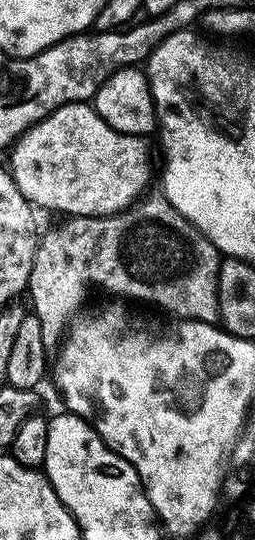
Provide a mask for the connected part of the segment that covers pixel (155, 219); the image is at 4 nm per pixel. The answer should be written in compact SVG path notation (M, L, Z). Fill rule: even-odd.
M148 195L119 212L116 216L73 216L64 219L60 228L51 228L39 238L39 249L33 258L33 270L27 283L33 315L41 322L41 338L48 350L60 343L65 325L72 319L75 307L87 294L87 287L96 284L109 292L144 300L147 304L160 304L164 313L181 320L200 320L206 324L219 324L219 295L217 278L221 253L188 220L167 201L166 196Z

